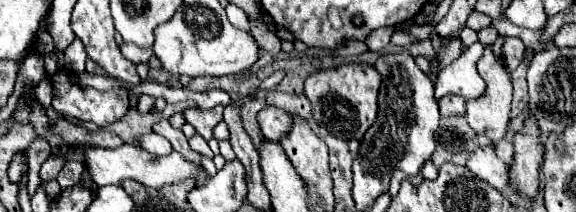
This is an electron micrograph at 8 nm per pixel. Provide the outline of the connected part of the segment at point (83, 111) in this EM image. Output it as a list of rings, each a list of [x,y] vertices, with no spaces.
[[[64,70],[52,74],[52,90],[52,106],[58,112],[83,122],[94,122],[99,127],[120,120],[128,110],[128,92],[80,88]]]

